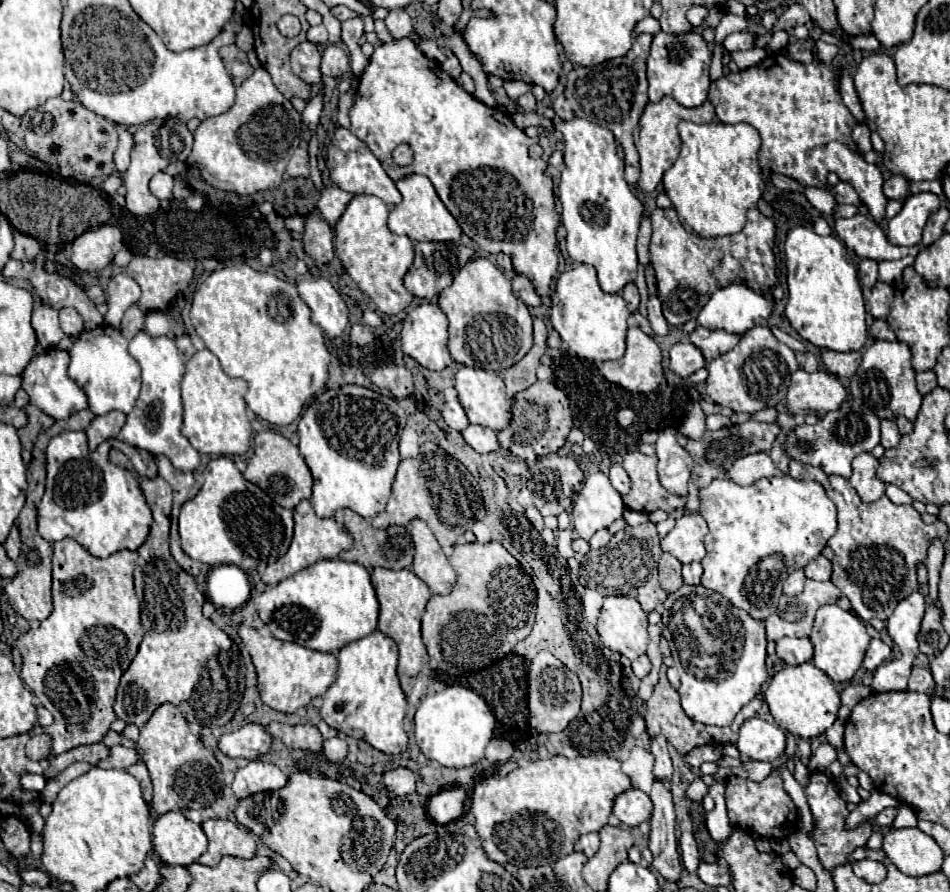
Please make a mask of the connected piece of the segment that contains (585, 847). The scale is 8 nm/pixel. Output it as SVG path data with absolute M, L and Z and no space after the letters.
M585 834L575 842L575 852L583 852L585 856L593 856L599 848L599 836L597 834Z

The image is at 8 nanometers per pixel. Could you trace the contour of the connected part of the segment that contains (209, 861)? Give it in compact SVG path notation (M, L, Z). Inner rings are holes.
M205 820L201 828L205 830L209 840L207 852L199 858L199 862L205 866L217 866L223 856L253 858L257 852L253 834L239 822Z

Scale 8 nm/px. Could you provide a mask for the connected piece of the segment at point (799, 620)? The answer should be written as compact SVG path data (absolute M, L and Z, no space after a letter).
M807 580L805 582L805 590L799 596L781 596L779 600L779 608L775 614L771 614L771 618L765 620L765 632L767 632L767 640L777 642L783 636L797 636L797 638L807 638L811 634L813 628L813 618L819 606L823 604L837 604L843 606L843 610L851 610L851 604L847 600L847 596L833 586L833 582L817 582L817 580Z

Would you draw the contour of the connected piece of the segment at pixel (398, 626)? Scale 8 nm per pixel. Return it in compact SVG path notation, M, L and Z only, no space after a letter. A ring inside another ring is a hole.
M375 568L371 572L371 584L377 592L377 600L381 604L379 610L379 630L395 640L399 646L399 668L397 674L417 676L421 668L427 664L429 656L425 644L421 640L421 616L425 612L425 604L431 598L431 592L425 582L421 582L411 570L385 570Z

